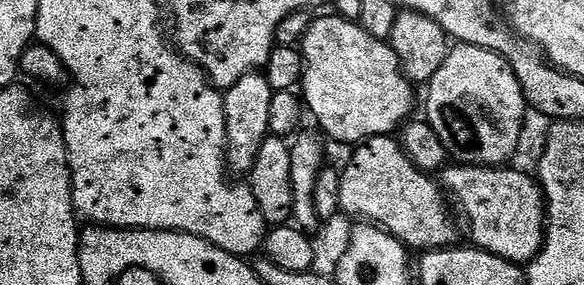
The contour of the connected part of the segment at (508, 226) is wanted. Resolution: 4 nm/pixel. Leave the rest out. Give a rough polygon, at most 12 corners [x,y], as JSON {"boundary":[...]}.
{"boundary":[[452,163],[438,181],[477,249],[524,267],[544,246],[537,178]]}

